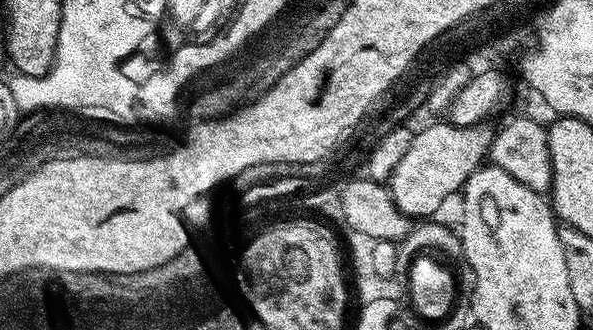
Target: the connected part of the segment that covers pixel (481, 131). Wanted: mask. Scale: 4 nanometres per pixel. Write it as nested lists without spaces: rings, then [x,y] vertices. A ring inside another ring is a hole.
[[[443,121],[434,123],[431,127],[426,127],[421,132],[415,134],[412,145],[408,145],[408,153],[400,159],[400,165],[396,167],[388,180],[390,196],[394,199],[394,204],[405,214],[411,217],[434,217],[438,210],[459,192],[465,188],[468,177],[477,171],[479,167],[487,162],[490,147],[494,143],[495,128],[486,123],[477,123],[475,127],[457,127],[455,123]]]

